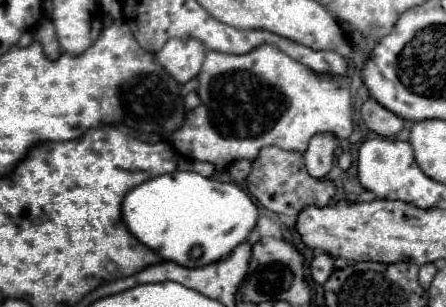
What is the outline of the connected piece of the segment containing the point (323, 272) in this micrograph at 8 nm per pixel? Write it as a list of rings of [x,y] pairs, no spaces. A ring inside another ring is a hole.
[[[318,252],[310,264],[312,280],[318,284],[324,284],[332,272],[334,272],[334,258],[324,252]]]

